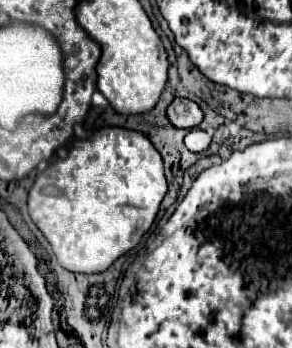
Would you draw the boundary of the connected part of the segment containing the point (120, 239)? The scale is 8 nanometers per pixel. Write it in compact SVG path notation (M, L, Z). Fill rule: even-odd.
M102 127L88 139L74 141L66 159L58 159L36 175L28 193L28 211L64 269L98 273L138 245L164 195L162 157L152 141L140 131Z

